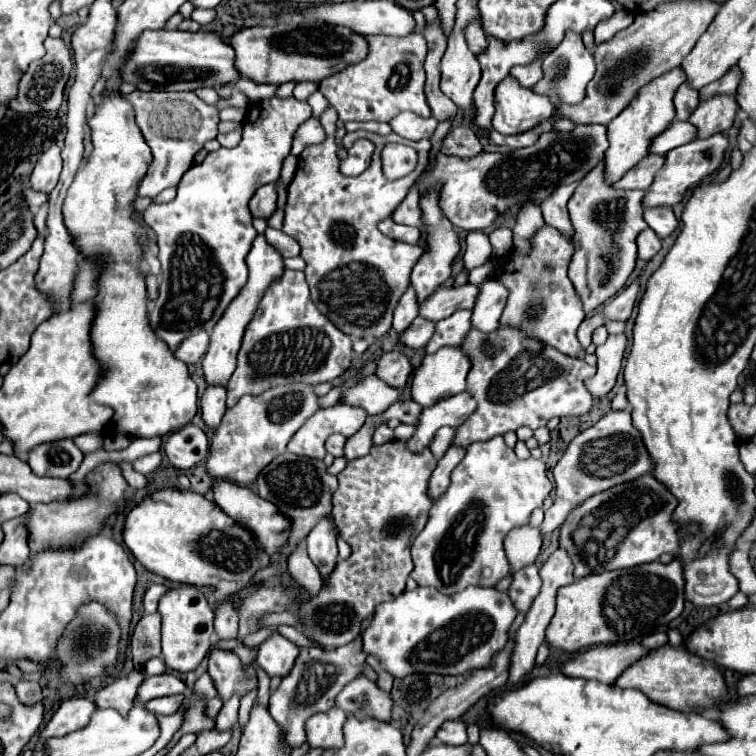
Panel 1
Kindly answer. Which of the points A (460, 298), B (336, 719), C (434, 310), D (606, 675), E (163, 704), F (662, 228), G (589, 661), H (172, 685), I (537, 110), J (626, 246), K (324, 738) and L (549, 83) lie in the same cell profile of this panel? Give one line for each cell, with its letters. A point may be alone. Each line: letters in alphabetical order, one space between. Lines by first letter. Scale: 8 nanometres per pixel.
A C
B K
D G
E
F
H
I
J
L

